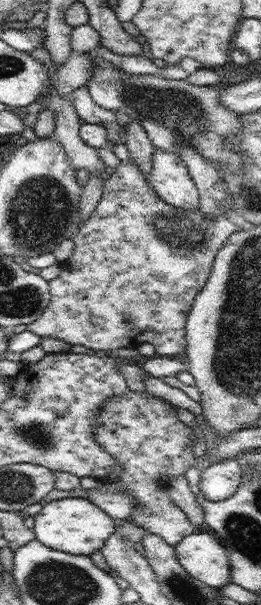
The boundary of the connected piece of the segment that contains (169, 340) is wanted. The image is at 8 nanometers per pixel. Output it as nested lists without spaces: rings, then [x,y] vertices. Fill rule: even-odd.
[[[134,160],[122,161],[116,169],[108,171],[106,174],[102,199],[98,202],[96,209],[88,216],[88,219],[81,222],[78,233],[72,239],[75,243],[73,253],[68,261],[60,264],[60,275],[49,281],[51,298],[47,308],[36,321],[28,325],[27,330],[39,335],[41,338],[50,336],[62,339],[62,341],[70,345],[84,345],[88,351],[100,350],[110,352],[121,347],[137,348],[143,343],[152,343],[158,356],[181,357],[184,355],[187,346],[185,327],[195,297],[204,289],[210,272],[212,272],[212,265],[218,255],[218,251],[227,242],[227,239],[239,229],[242,228],[232,223],[225,213],[216,214],[213,218],[205,218],[204,212],[199,207],[195,210],[186,210],[166,203],[147,184],[145,175]]]

